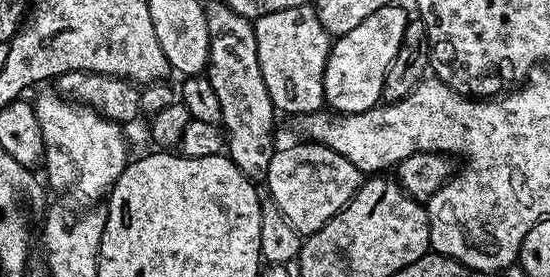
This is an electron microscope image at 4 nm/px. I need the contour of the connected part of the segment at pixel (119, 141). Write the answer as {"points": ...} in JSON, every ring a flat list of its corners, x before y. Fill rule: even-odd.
{"points":[[54,89,41,92,33,99,33,106,43,138,42,166,47,167,47,179,52,189,72,191,83,199,102,200,129,162,124,128,93,109,71,103]]}

